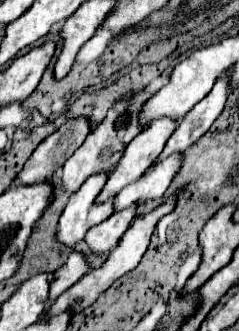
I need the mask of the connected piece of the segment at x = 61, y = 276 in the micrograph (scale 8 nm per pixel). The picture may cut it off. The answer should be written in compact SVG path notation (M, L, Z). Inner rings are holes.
M72 251L68 261L54 273L54 281L50 285L50 303L56 301L66 289L70 289L78 279L82 279L88 273L88 261L82 253Z

